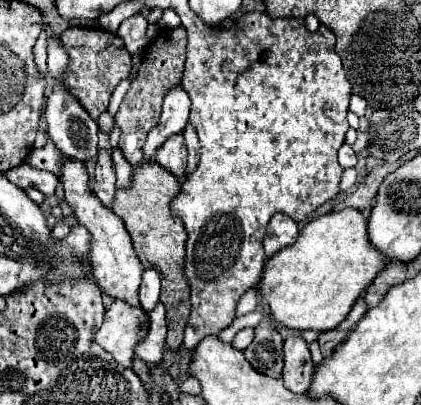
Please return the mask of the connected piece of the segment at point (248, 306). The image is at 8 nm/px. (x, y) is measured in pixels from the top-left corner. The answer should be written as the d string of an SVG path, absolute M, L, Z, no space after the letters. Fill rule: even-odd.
M253 287L253 289L249 289L249 291L239 299L237 309L235 309L235 315L237 315L237 317L247 315L247 313L255 311L255 309L257 309L257 305L259 305L259 295L257 295L257 289Z

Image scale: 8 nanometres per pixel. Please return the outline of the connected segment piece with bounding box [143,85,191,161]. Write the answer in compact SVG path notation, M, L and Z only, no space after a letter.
M175 85L163 101L163 113L161 119L157 123L157 127L147 135L147 141L143 145L145 151L145 161L155 159L155 151L157 147L171 135L181 133L183 127L187 125L189 119L189 95L187 91L183 91L181 85Z

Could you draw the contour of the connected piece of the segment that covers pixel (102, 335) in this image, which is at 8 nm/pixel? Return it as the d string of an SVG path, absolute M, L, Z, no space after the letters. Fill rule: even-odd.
M115 299L109 309L105 311L105 321L103 325L99 327L99 331L95 333L95 341L107 351L113 355L113 359L123 365L123 367L131 367L131 359L133 359L133 347L141 341L141 331L139 331L139 325L147 319L147 315L139 309L139 307L133 307L129 305L127 301L121 301L121 299Z

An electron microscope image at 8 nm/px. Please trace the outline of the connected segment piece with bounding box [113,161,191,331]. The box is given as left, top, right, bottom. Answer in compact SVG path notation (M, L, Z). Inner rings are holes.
M157 161L139 163L133 167L133 177L129 187L117 189L113 199L113 211L123 219L135 251L145 265L145 269L153 267L161 275L161 303L169 315L171 331L183 331L187 317L189 317L189 283L183 275L183 261L185 261L185 241L187 233L181 219L173 217L169 211L169 203L173 195L181 189L177 177L173 177L167 169L163 169Z

